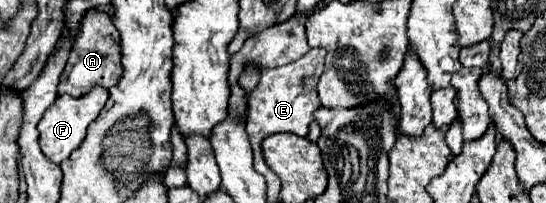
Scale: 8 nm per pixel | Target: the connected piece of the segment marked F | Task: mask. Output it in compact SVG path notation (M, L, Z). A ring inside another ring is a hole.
M93 88L89 94L81 96L81 98L73 98L73 96L57 96L55 104L45 112L45 116L39 122L39 142L41 142L41 150L43 154L53 162L53 164L61 164L63 160L67 160L71 156L71 152L83 142L87 126L97 118L97 114L101 112L101 108L107 102L107 90L105 88Z

